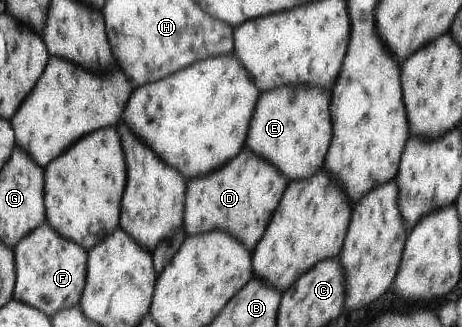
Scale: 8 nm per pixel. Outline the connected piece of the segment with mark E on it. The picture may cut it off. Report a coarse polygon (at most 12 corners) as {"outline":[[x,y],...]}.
{"outline":[[263,92],[247,146],[287,178],[319,170],[331,92]]}

